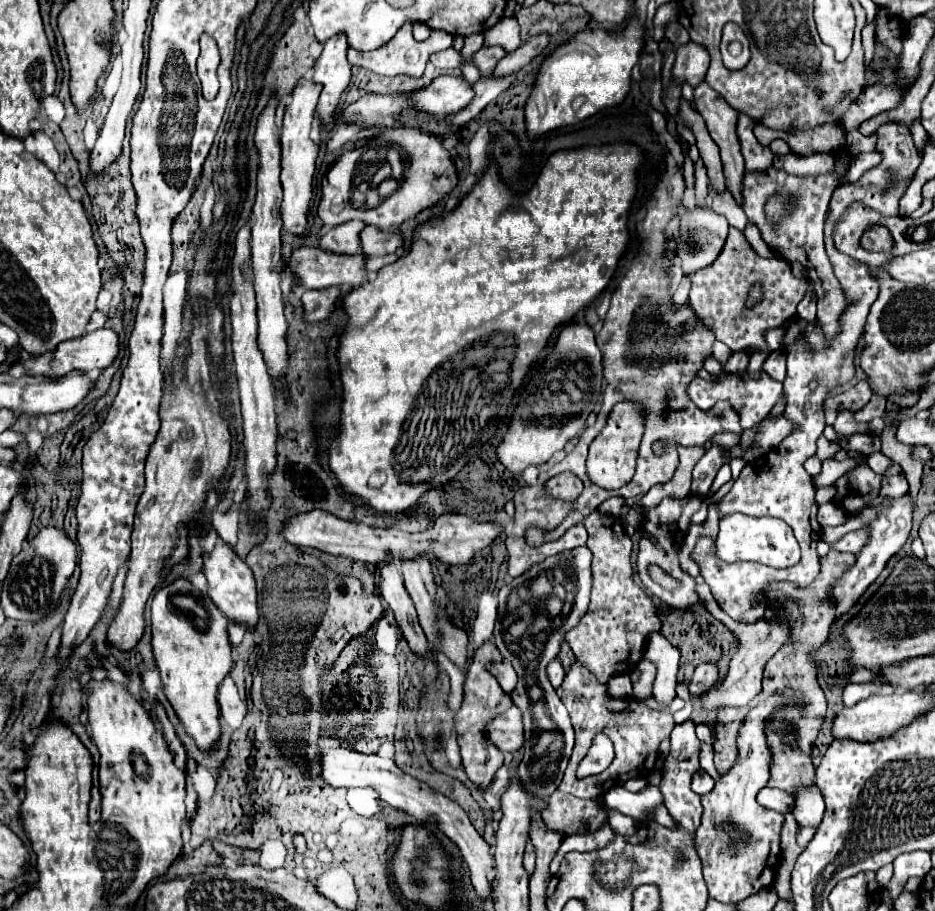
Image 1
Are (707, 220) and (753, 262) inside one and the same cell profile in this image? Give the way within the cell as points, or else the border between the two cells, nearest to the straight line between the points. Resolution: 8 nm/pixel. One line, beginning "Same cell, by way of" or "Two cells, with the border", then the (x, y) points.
Two cells, with the border (692, 274), (696, 273), (699, 269), (704, 269), (714, 261), (714, 258), (717, 258), (722, 246), (725, 244), (730, 226)

